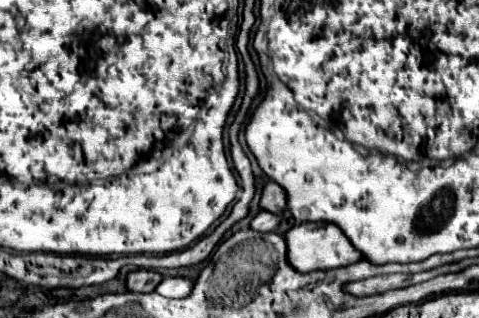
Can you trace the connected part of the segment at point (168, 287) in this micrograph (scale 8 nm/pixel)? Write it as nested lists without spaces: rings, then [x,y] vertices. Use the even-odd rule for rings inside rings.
[[[166,277],[156,289],[156,293],[170,297],[170,299],[190,297],[190,291],[194,291],[194,283],[190,279],[184,279],[184,277]]]

